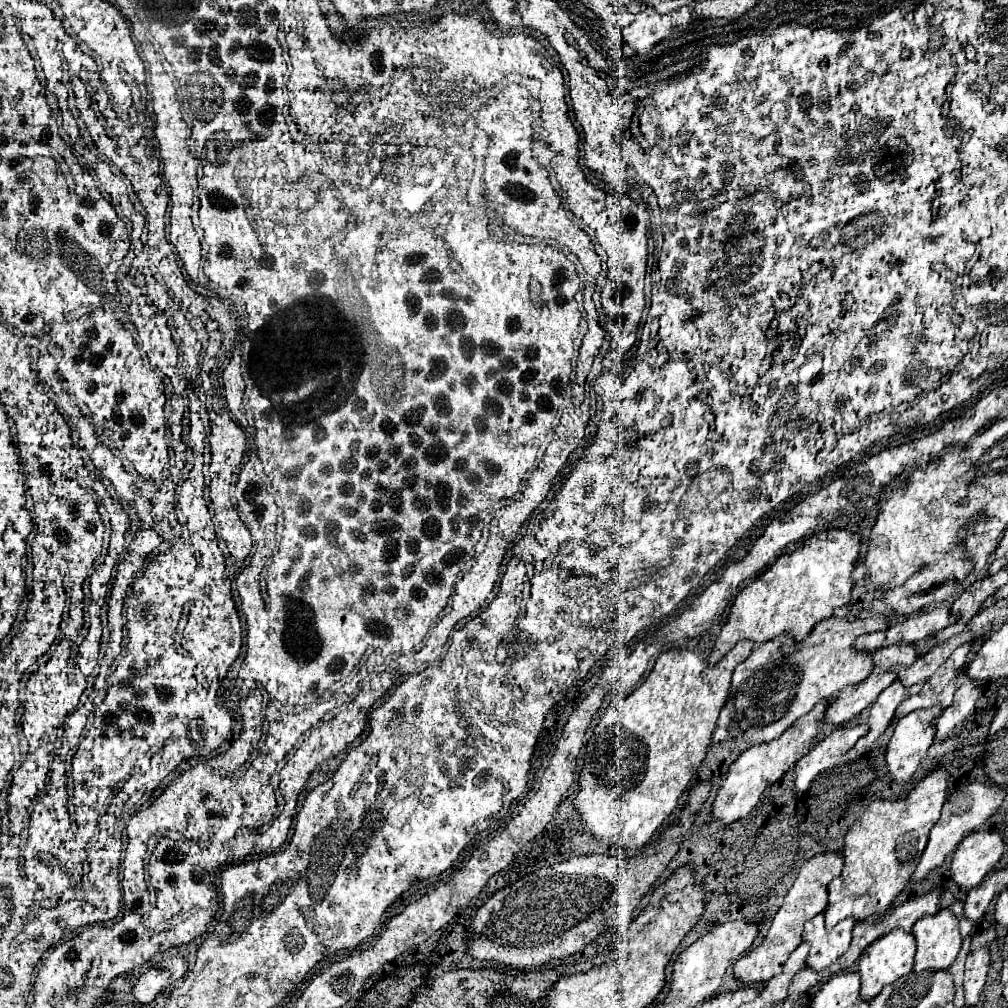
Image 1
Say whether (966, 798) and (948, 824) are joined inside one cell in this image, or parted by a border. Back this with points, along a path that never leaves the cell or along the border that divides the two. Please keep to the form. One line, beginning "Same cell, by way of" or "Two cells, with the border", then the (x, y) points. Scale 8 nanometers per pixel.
Same cell, by way of (946, 813)

